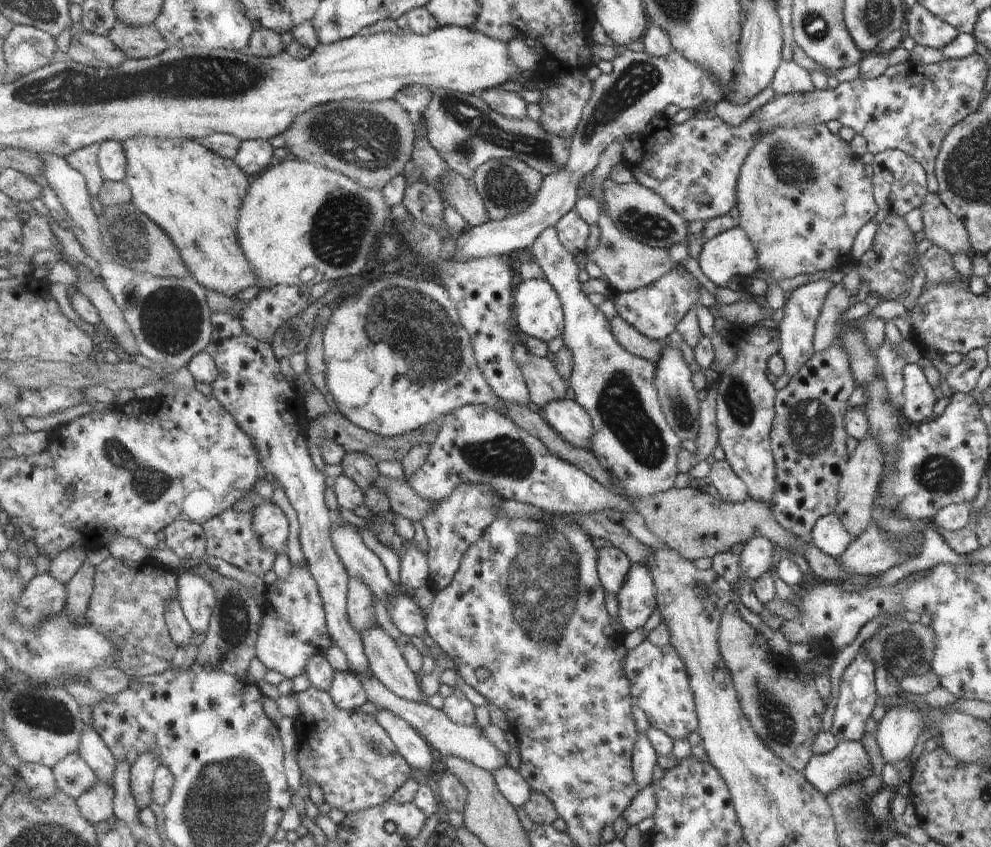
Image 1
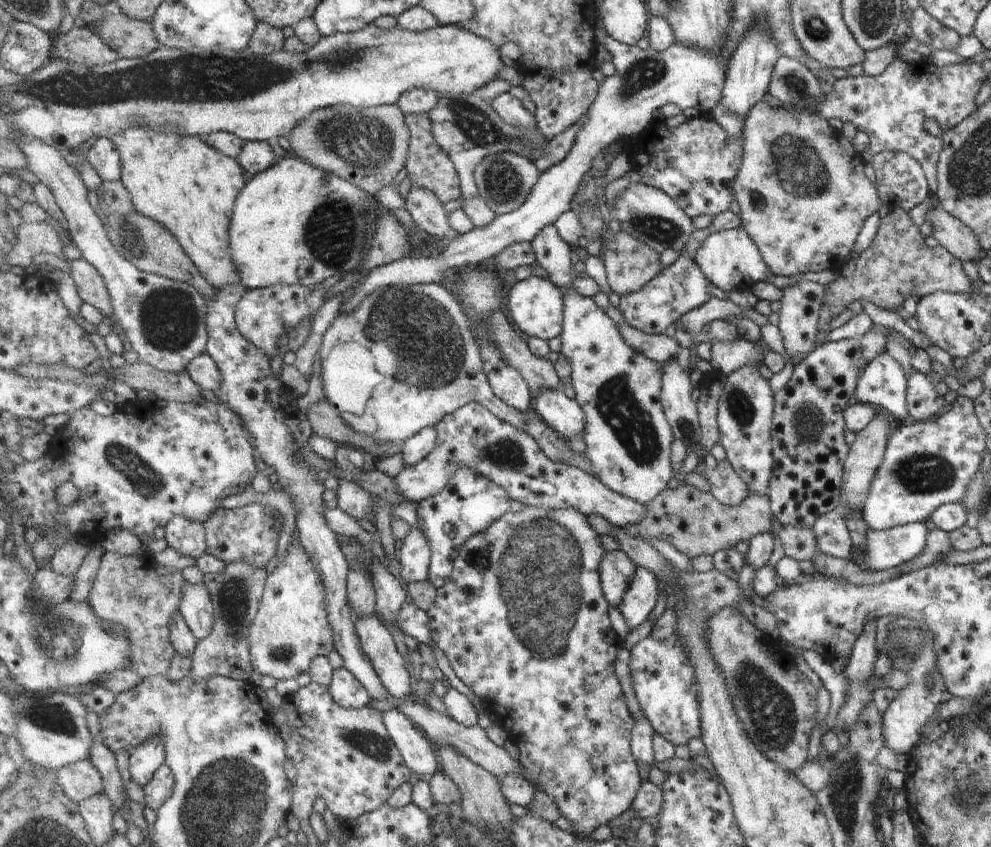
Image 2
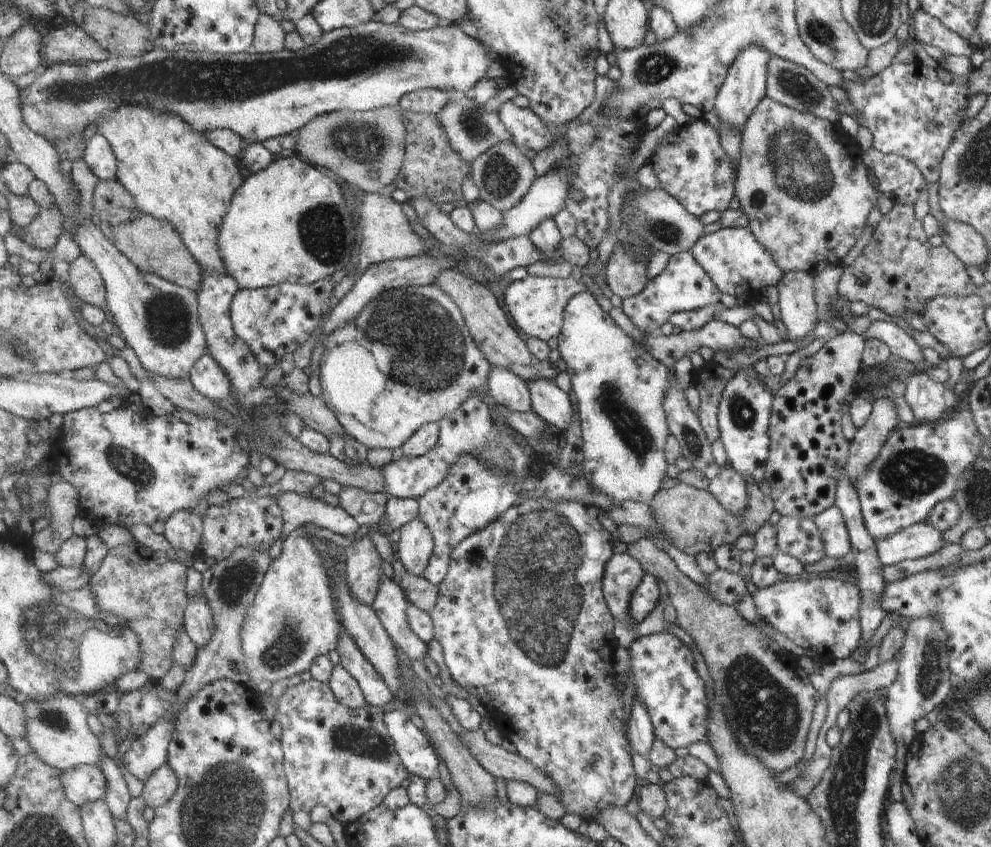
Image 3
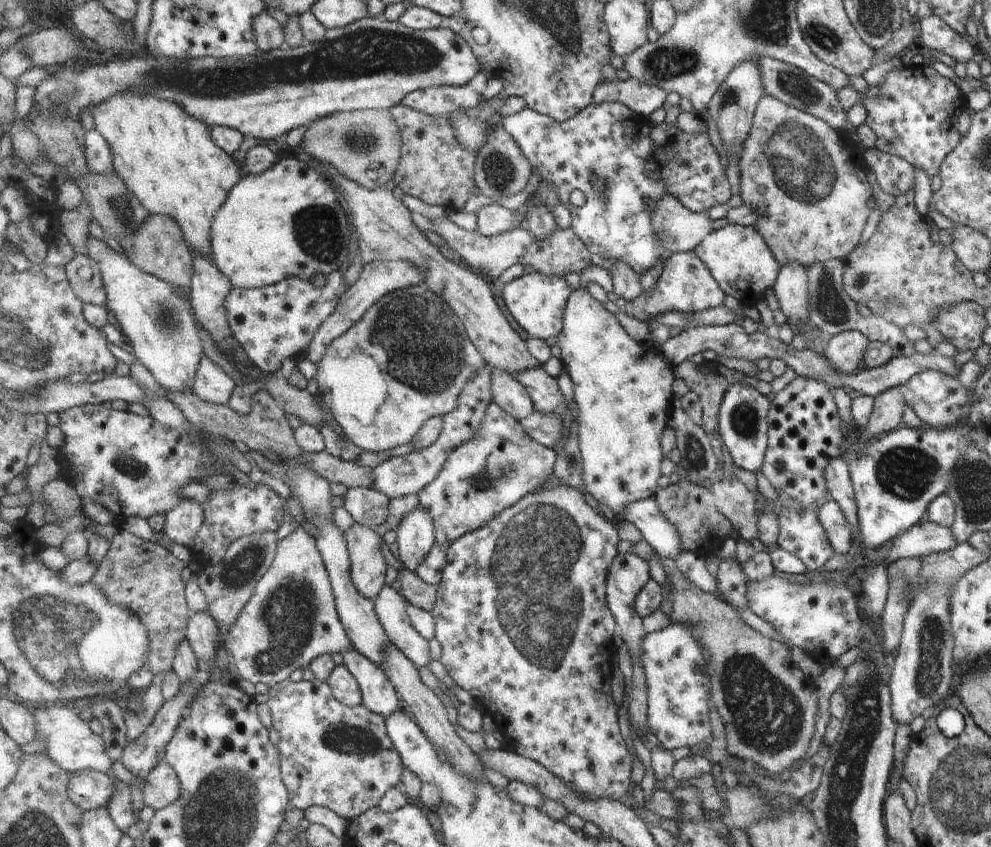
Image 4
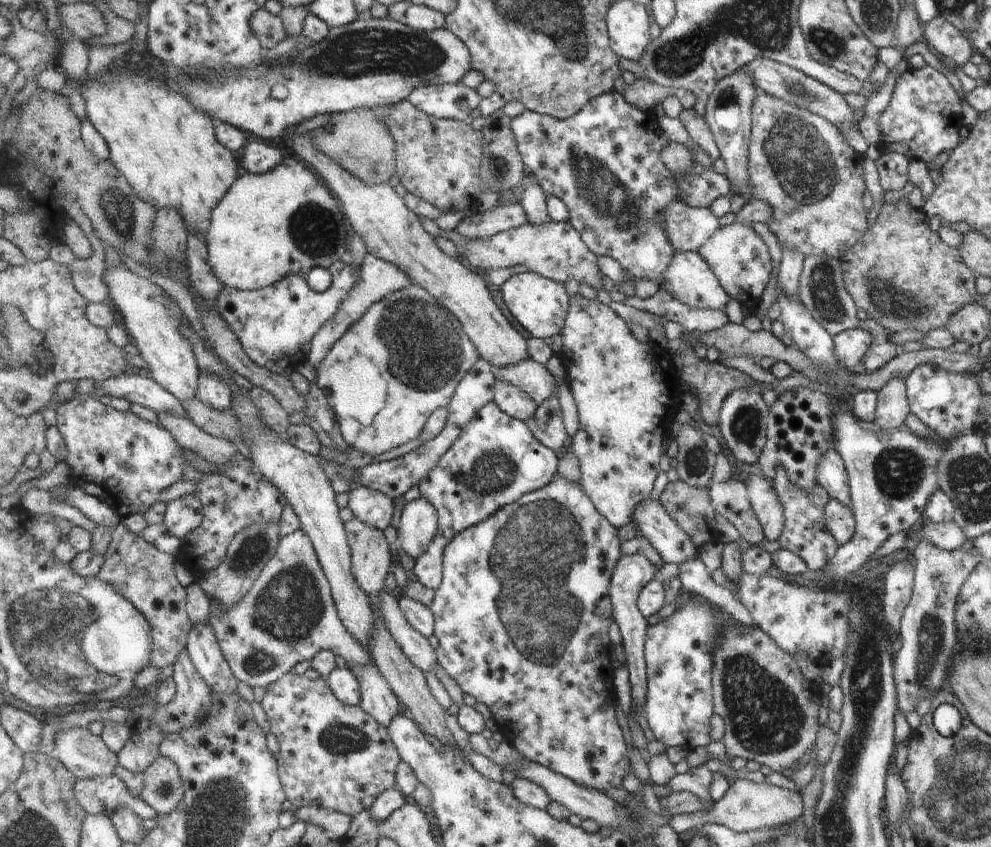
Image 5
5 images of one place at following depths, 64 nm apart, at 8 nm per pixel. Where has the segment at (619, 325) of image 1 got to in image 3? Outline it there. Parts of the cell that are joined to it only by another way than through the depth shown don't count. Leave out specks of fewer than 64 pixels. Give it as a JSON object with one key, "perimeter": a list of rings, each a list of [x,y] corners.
{"perimeter":[[[717,319],[707,321],[699,330],[684,331],[678,335],[663,335],[657,332],[645,335],[639,344],[643,345],[659,362],[671,370],[679,362],[681,356],[691,354],[699,347],[710,348],[713,352],[727,352],[743,346],[759,345],[760,339],[746,339],[737,327],[721,322]]]}

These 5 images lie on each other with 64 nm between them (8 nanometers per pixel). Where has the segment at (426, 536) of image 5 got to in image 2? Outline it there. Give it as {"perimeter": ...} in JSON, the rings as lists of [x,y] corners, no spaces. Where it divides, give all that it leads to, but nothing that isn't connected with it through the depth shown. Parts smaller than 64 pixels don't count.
{"perimeter":[[[410,528],[400,549],[400,576],[404,584],[427,581],[430,574],[432,550],[425,532]]]}

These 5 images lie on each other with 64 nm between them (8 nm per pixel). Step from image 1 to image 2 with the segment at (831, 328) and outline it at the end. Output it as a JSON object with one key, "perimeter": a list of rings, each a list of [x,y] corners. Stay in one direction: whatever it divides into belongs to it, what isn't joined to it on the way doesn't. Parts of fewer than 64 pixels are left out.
{"perimeter":[[[899,207],[890,208],[889,212],[879,219],[877,232],[868,248],[858,254],[855,259],[853,276],[846,278],[839,276],[837,280],[826,285],[824,299],[818,312],[815,341],[823,344],[825,324],[847,309],[853,300],[864,298],[881,309],[901,306],[903,300],[911,292],[915,292],[920,299],[923,295],[935,291],[948,293],[975,293],[969,289],[970,280],[962,271],[960,260],[951,256],[947,250],[937,245],[927,247],[907,211]]]}

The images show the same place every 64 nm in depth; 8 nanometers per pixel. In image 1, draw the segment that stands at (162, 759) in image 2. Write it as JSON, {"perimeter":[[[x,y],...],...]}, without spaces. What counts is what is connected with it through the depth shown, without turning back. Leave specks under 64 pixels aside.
{"perimeter":[[[152,752],[141,755],[131,767],[132,793],[140,810],[149,809],[149,806],[154,803],[152,799],[152,784],[155,778],[155,771],[161,764],[160,760]]]}

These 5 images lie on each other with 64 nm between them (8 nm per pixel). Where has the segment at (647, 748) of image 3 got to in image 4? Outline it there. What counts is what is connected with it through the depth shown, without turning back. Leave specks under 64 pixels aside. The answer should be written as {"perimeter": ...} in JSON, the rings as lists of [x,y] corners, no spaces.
{"perimeter":[[[619,553],[613,564],[610,566],[610,572],[607,577],[607,594],[608,605],[611,612],[614,614],[615,620],[618,622],[618,633],[621,638],[627,643],[629,652],[631,654],[631,664],[633,665],[633,689],[630,694],[629,704],[629,718],[632,721],[632,726],[640,741],[646,742],[645,735],[651,732],[648,721],[648,683],[645,676],[646,670],[640,660],[642,656],[643,639],[647,636],[643,630],[643,620],[635,612],[634,602],[639,591],[645,586],[645,583],[651,578],[649,574],[649,566],[647,561],[643,560],[640,556],[632,553]]]}

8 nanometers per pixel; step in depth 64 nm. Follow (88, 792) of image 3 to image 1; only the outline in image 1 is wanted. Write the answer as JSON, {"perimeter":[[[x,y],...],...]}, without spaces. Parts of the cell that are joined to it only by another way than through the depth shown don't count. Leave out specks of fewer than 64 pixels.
{"perimeter":[[[79,753],[67,755],[52,769],[60,790],[76,799],[99,781],[96,772]]]}

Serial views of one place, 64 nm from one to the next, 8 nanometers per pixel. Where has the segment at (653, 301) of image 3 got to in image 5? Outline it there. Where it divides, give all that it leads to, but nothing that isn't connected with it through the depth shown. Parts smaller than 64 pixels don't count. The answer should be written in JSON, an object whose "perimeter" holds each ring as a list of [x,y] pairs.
{"perimeter":[[[694,251],[677,253],[660,288],[692,309],[725,310],[730,299],[705,261]]]}

